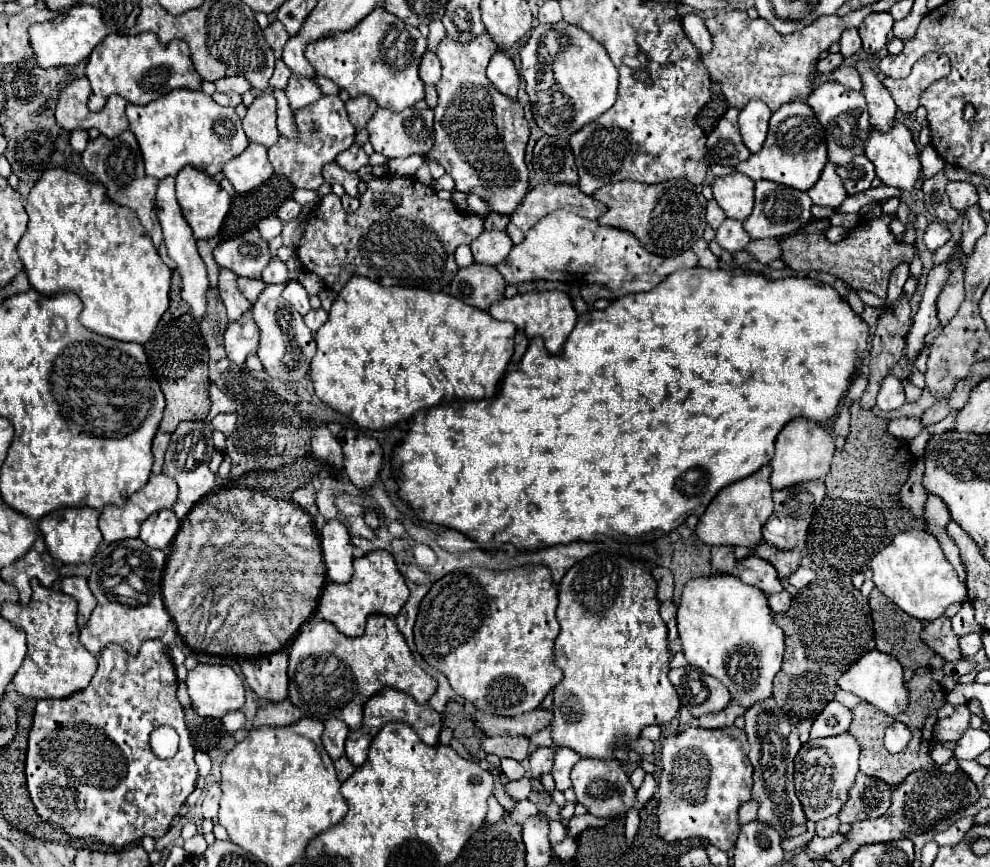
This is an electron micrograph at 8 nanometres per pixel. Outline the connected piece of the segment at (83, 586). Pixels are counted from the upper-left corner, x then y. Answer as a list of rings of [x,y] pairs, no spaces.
[[[67,576],[59,582],[59,588],[63,594],[69,594],[77,600],[77,604],[79,604],[77,624],[79,624],[79,628],[83,628],[91,616],[91,610],[95,608],[95,596],[91,594],[87,580],[81,576]]]

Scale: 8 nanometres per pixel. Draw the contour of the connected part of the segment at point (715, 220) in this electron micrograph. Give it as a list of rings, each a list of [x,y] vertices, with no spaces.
[[[709,200],[707,202],[707,222],[713,226],[713,228],[719,228],[725,220],[725,212],[719,208],[719,204],[715,200]]]

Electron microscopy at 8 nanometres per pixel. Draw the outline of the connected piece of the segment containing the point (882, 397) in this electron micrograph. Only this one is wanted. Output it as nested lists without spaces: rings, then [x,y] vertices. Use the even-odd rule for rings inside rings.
[[[889,374],[883,382],[881,382],[881,390],[877,394],[877,406],[883,412],[891,412],[895,408],[899,408],[905,402],[905,392],[903,392],[903,384],[899,378],[895,378],[893,374]]]

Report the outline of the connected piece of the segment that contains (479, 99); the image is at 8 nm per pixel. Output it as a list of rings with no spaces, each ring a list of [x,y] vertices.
[[[483,32],[477,38],[471,38],[469,42],[457,42],[447,34],[439,42],[437,56],[443,66],[443,76],[435,86],[439,94],[439,102],[433,110],[435,112],[435,142],[433,142],[433,148],[423,158],[427,162],[431,160],[439,162],[445,168],[445,172],[455,180],[455,190],[473,192],[481,200],[485,200],[489,208],[511,214],[529,190],[527,166],[523,162],[523,156],[525,156],[527,140],[531,136],[531,126],[523,114],[521,102],[517,98],[509,98],[501,94],[499,90],[495,90],[495,86],[485,76],[489,58],[495,52],[497,52],[497,44],[491,40],[487,32]]]

